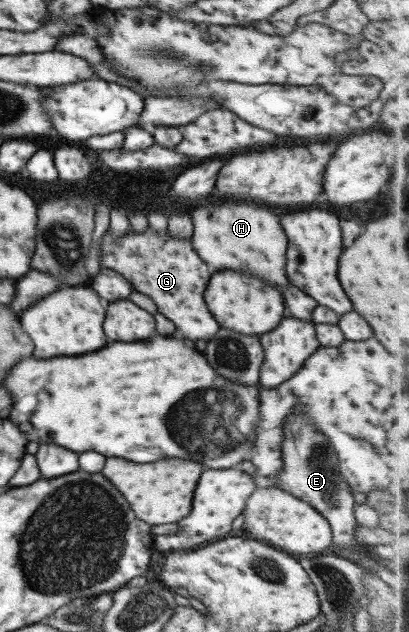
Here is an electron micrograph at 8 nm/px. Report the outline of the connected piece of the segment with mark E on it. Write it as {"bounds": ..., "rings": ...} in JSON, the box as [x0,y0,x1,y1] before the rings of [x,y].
{"bounds":[275,412,362,549],"rings":[[[298,412],[286,417],[282,430],[282,469],[277,473],[275,487],[313,506],[326,519],[331,531],[331,545],[339,548],[351,545],[353,549],[362,549],[353,538],[356,522],[352,494],[339,475],[336,457],[331,445],[327,444],[327,437],[314,429],[314,423],[308,417],[298,415]]]}

